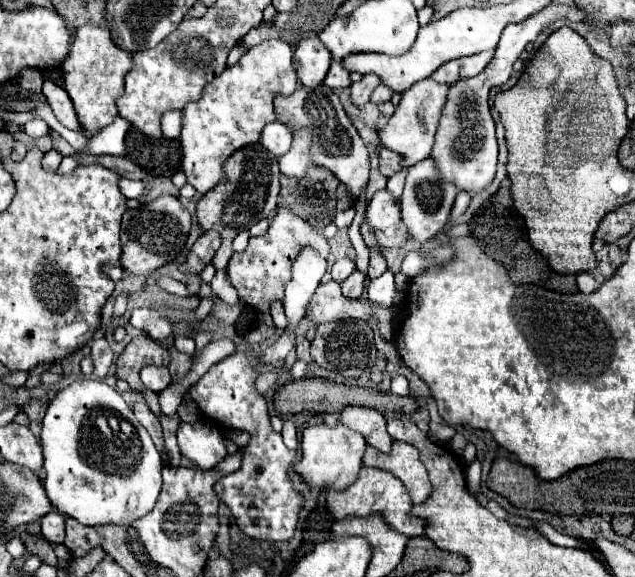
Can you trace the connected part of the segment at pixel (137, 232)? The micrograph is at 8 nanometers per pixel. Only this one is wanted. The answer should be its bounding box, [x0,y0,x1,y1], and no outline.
[121,195,191,273]

